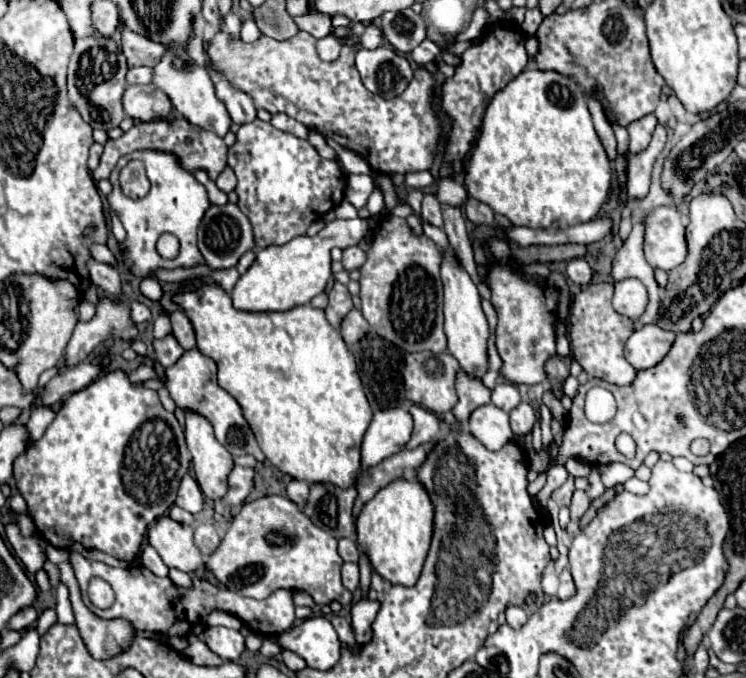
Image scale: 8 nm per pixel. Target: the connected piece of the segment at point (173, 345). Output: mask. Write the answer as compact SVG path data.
M168 334L162 340L154 340L154 358L160 360L164 368L170 368L182 354L184 348L178 344L178 340L172 334Z

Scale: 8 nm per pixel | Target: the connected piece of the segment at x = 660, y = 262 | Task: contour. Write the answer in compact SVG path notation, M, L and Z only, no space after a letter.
M658 206L644 216L644 256L652 268L664 272L676 268L686 258L686 240L680 214L670 206Z

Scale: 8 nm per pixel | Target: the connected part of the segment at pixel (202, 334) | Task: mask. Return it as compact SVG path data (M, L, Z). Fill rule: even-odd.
M200 286L200 288L194 288L194 290L186 290L186 292L178 294L174 300L184 308L184 312L190 316L190 322L194 324L198 350L204 356L210 356L218 364L218 384L228 394L232 394L236 398L236 402L242 406L244 418L248 420L248 424L250 424L262 452L266 454L266 458L278 470L292 476L294 480L302 480L302 482L308 482L308 484L328 484L330 482L330 484L334 484L338 488L356 486L358 476L364 474L364 468L362 468L362 462L360 462L360 446L362 446L364 432L368 430L368 424L372 420L372 408L370 408L370 404L366 400L366 394L364 394L364 388L362 388L362 382L360 382L360 376L358 376L358 370L356 370L354 356L348 350L348 346L346 346L344 338L340 336L340 332L330 326L324 312L318 310L318 308L312 308L308 304L286 310L286 312L256 312L256 314L254 312L240 312L240 310L236 310L232 306L230 296L220 286Z

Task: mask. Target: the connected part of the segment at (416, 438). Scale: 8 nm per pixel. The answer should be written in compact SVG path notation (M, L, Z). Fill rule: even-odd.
M412 404L410 406L410 414L414 418L414 430L412 430L412 438L410 438L410 444L406 444L406 448L418 448L426 442L430 442L438 430L440 430L440 418L424 408L424 406L418 406L418 404Z

